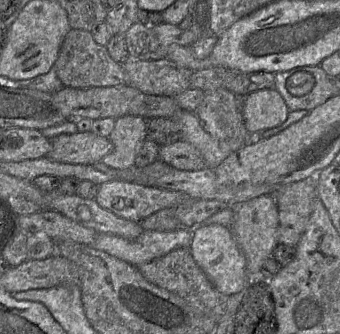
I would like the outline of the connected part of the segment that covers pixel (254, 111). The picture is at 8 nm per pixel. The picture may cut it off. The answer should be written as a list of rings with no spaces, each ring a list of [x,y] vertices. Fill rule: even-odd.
[[[275,88],[260,89],[238,98],[244,125],[249,133],[260,133],[281,125],[290,112]]]

